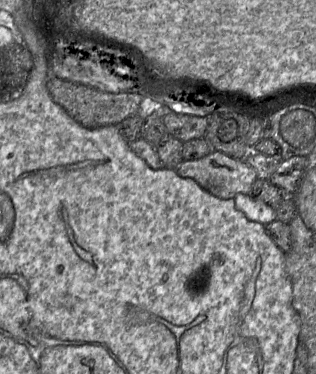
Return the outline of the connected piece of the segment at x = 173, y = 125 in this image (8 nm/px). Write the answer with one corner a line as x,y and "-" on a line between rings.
163,105
162,119
167,133
182,142
203,138
208,126
208,118
206,116
179,114

